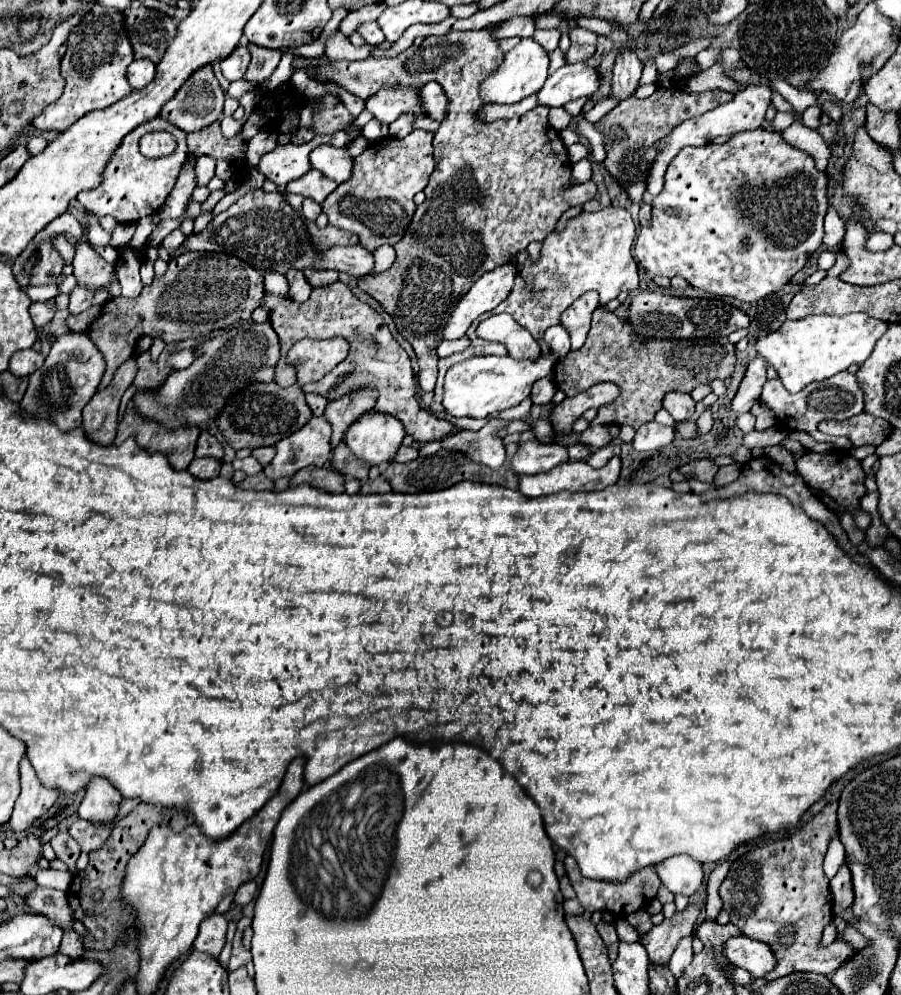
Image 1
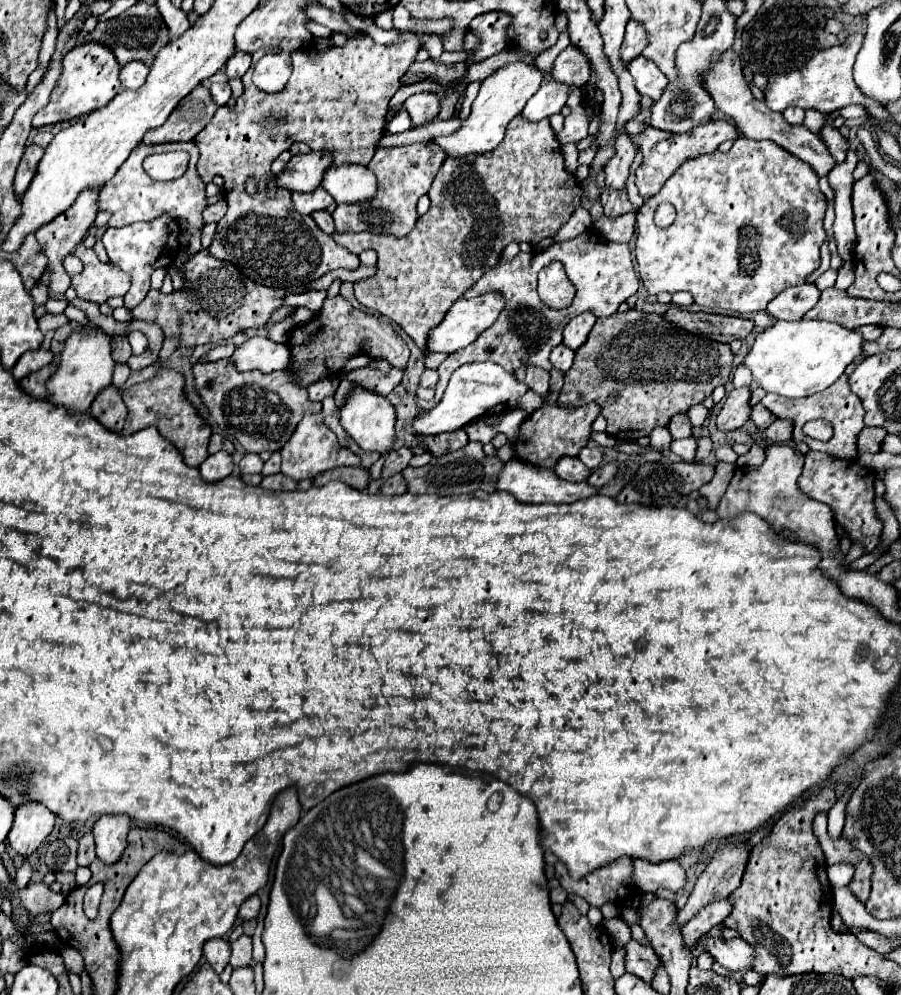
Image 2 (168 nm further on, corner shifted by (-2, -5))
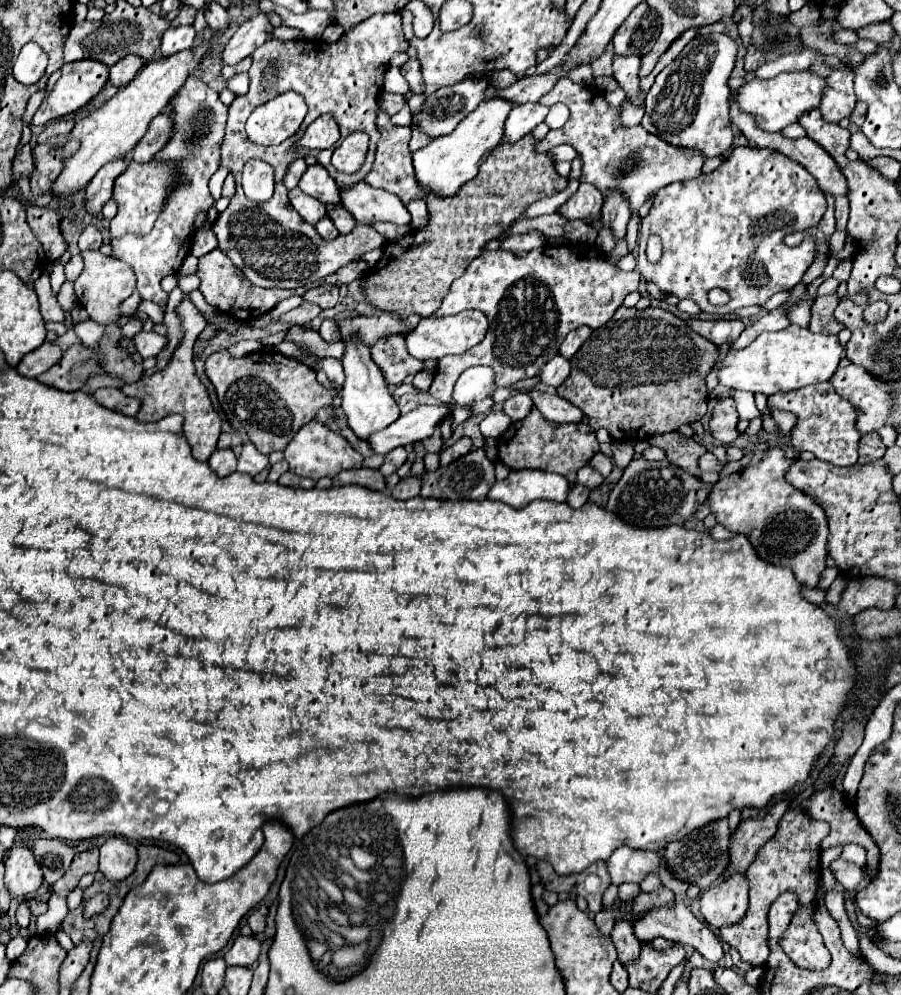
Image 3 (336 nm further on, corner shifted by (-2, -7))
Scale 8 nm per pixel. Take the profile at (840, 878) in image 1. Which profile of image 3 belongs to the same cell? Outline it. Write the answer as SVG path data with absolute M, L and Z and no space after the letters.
M829 786L823 788L819 794L803 802L809 810L809 816L815 820L827 820L831 824L829 836L821 842L823 850L843 844L859 844L867 852L867 874L871 880L875 880L877 868L879 868L879 848L863 830L861 822L857 820L855 812L849 808L849 802L845 800L843 792Z

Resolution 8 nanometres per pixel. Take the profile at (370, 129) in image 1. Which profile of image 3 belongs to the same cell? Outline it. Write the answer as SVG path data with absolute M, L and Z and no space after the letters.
M405 105L403 109L397 114L391 117L391 122L395 126L409 127L412 122L412 115L408 105Z

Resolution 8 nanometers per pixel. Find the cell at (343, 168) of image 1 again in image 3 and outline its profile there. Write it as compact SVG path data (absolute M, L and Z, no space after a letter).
M363 180L341 188L341 206L351 212L353 218L357 218L361 224L385 220L403 226L411 222L407 208L395 194L367 186L367 182Z

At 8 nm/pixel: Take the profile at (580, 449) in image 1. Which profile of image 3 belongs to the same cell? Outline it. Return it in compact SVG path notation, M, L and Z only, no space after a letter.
M597 452L597 454L591 458L589 466L591 466L593 470L597 470L603 478L605 478L605 476L609 476L609 472L611 472L611 468L613 468L611 458L609 458L609 456L605 456L603 452Z

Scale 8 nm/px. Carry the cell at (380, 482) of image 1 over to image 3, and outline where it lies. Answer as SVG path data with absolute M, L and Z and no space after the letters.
M407 476L407 478L401 478L401 482L393 488L391 496L397 500L409 500L419 496L419 488L421 488L421 480Z

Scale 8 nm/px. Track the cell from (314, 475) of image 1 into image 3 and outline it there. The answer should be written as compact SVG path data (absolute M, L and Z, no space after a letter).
M357 468L357 470L343 470L333 478L333 486L347 486L347 484L357 484L365 486L369 490L383 490L385 488L385 478L379 470L371 468Z

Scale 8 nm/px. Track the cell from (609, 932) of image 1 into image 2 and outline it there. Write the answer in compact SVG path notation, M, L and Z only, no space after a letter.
M623 948L613 950L613 962L611 962L611 976L619 978L625 974L625 952Z

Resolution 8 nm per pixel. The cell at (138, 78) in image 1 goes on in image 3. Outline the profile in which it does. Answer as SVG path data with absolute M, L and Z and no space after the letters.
M127 56L127 58L121 58L115 66L111 66L111 76L109 76L109 82L117 88L123 88L127 86L135 76L137 72L143 68L143 60L139 56Z

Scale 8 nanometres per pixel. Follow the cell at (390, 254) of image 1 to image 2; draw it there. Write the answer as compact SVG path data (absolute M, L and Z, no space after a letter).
M207 250L197 252L185 266L183 266L183 278L187 280L187 290L163 294L159 290L149 290L145 300L131 310L135 320L147 320L157 322L165 336L179 336L181 346L197 346L207 342L219 342L227 340L233 334L247 330L247 328L261 328L273 310L277 310L285 296L291 292L307 292L309 290L327 290L333 280L341 282L359 282L363 278L371 278L375 274L375 266L359 266L357 270L333 270L327 272L323 278L309 282L307 286L299 286L295 290L279 290L279 288L267 288L263 284L255 284L253 280L247 280L233 264L227 264L225 260L213 258Z

